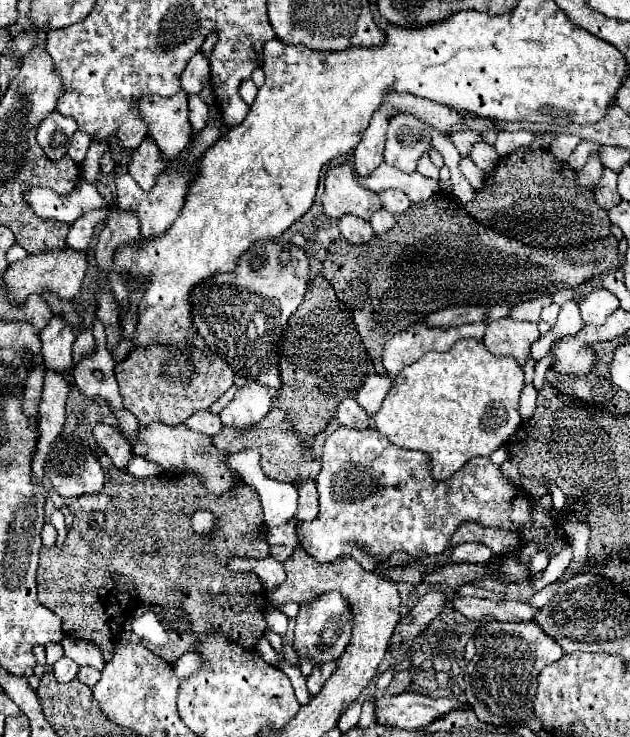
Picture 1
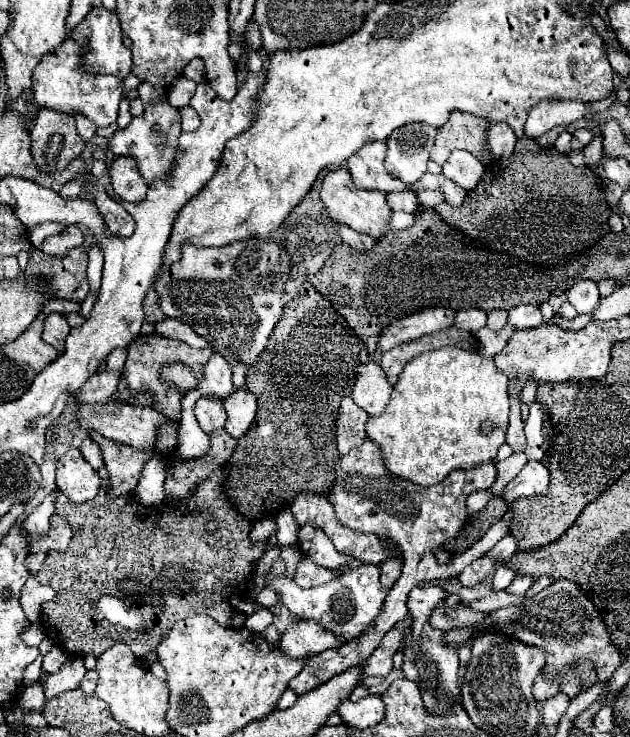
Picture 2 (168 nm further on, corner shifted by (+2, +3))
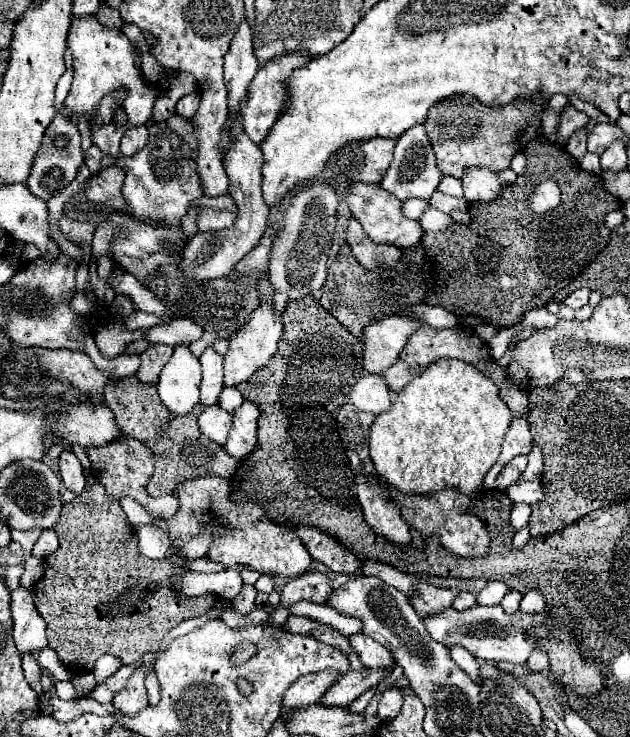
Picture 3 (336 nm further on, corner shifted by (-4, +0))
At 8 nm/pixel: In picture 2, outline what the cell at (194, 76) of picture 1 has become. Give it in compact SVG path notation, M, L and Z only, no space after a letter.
M177 77L173 79L173 85L167 93L167 101L173 105L173 107L185 107L189 105L193 93L195 93L195 87L197 83L189 77Z

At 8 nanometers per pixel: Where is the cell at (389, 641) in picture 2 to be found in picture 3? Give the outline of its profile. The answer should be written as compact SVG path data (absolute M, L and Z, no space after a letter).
M367 668L363 672L347 672L345 676L341 676L331 688L329 692L323 694L323 698L319 700L319 704L323 706L337 706L337 708L345 708L349 706L355 698L359 698L367 688L373 688L379 684L379 680L383 680L387 676L387 672L377 670L377 668Z

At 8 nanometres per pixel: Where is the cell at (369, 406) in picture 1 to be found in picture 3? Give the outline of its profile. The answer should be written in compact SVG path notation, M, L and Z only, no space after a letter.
M375 374L373 384L355 384L351 388L349 400L363 412L373 412L373 414L381 414L387 412L391 408L391 392L383 380L381 374Z

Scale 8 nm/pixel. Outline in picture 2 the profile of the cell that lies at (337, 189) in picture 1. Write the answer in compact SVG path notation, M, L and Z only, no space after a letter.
M333 169L323 177L321 201L325 203L325 209L331 215L331 219L337 223L345 223L351 229L359 233L367 233L371 237L383 237L387 233L387 219L391 217L391 209L387 205L385 193L357 189L347 169Z

